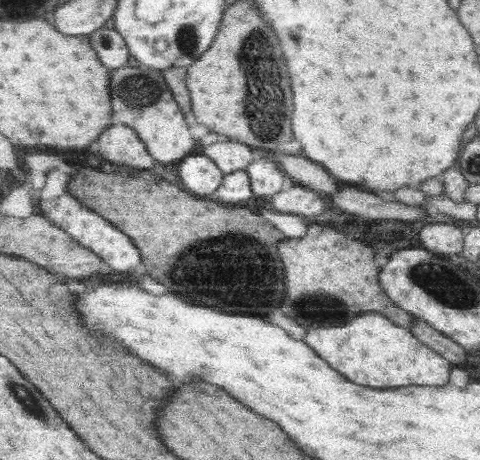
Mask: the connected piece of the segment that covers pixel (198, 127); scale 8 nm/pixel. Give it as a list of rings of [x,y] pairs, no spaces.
[[[188,67],[169,68],[160,72],[166,78],[168,86],[171,88],[175,99],[179,102],[188,122],[190,122],[195,139],[198,141],[201,136],[206,134],[207,129],[197,121],[193,112],[191,92],[186,79],[188,77]]]

